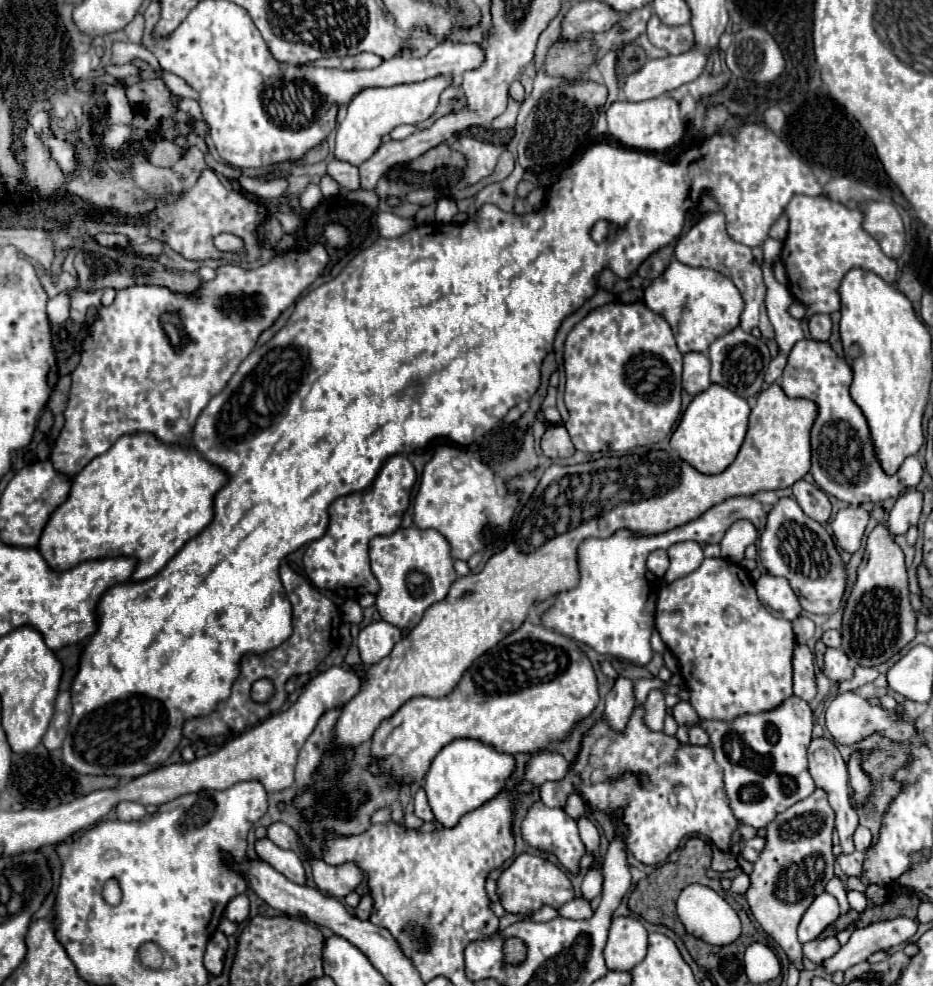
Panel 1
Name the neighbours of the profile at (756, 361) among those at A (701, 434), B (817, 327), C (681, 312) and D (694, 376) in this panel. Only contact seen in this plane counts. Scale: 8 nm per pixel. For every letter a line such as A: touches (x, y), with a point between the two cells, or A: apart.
A: touches (731, 391)
B: apart
C: touches (719, 337)
D: touches (709, 367)

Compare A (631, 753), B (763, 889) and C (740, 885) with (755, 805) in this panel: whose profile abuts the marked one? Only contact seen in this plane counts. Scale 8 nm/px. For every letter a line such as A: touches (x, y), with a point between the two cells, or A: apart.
A: touches (723, 785)
B: touches (790, 806)
C: apart

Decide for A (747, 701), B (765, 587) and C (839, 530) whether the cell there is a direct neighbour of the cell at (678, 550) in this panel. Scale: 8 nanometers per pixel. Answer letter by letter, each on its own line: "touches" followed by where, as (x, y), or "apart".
A: touches (688, 573)
B: apart
C: apart

